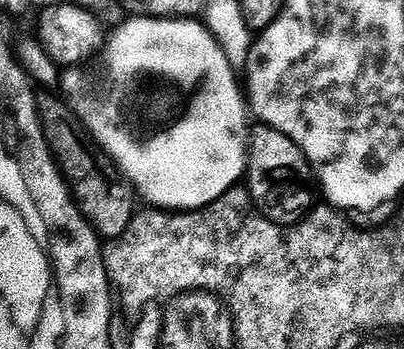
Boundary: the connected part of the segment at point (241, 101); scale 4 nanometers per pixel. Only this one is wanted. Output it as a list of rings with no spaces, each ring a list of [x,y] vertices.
[[[128,18],[116,33],[107,37],[102,51],[95,57],[94,62],[87,66],[77,66],[67,69],[64,75],[63,99],[66,101],[76,119],[86,129],[87,135],[98,145],[101,153],[115,167],[119,168],[124,179],[132,185],[141,197],[144,196],[160,210],[195,210],[213,204],[220,197],[225,196],[230,189],[241,183],[246,172],[246,165],[250,159],[250,112],[246,107],[246,96],[242,91],[242,84],[236,81],[237,69],[226,62],[226,54],[218,46],[218,42],[203,23],[192,18],[185,19],[145,19]]]

